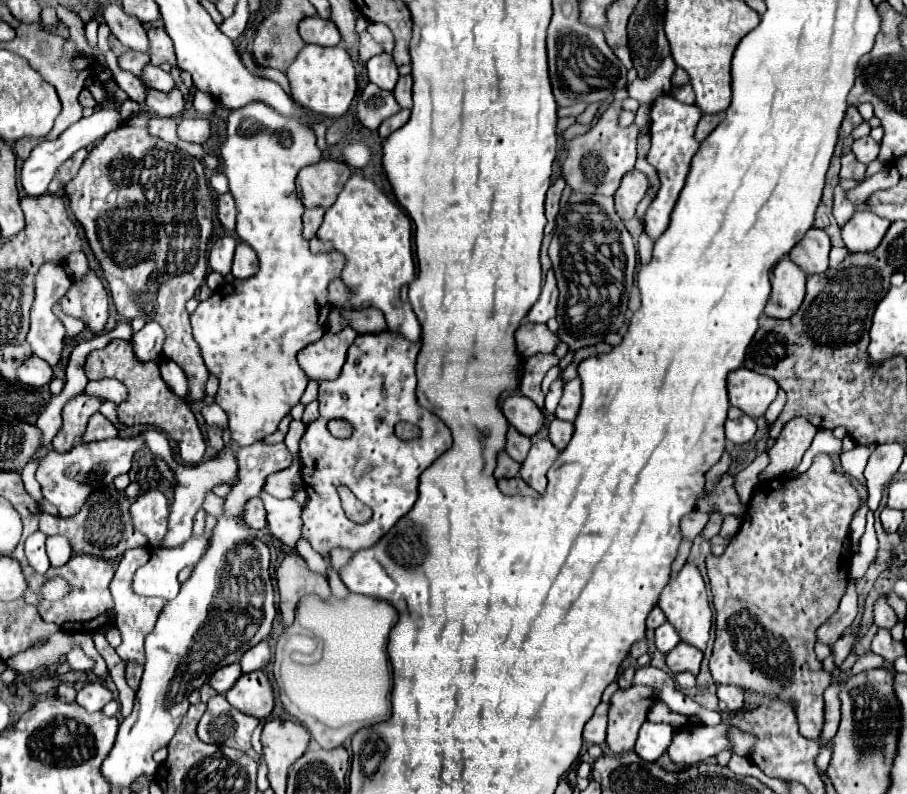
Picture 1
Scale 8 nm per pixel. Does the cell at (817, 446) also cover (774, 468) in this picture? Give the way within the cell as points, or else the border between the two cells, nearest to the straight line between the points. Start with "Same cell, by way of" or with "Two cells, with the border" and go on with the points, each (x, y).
Two cells, with the border (793, 473), (798, 468), (798, 465), (800, 465), (804, 453), (810, 448), (819, 430)

